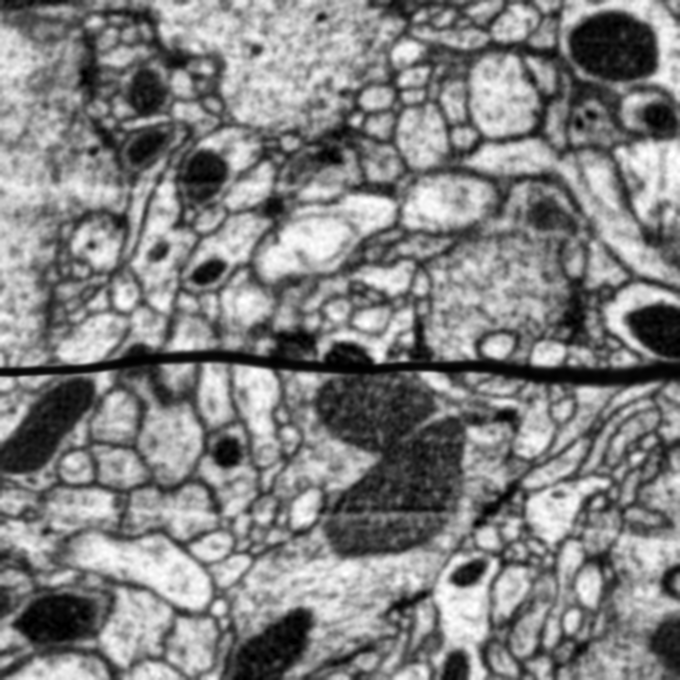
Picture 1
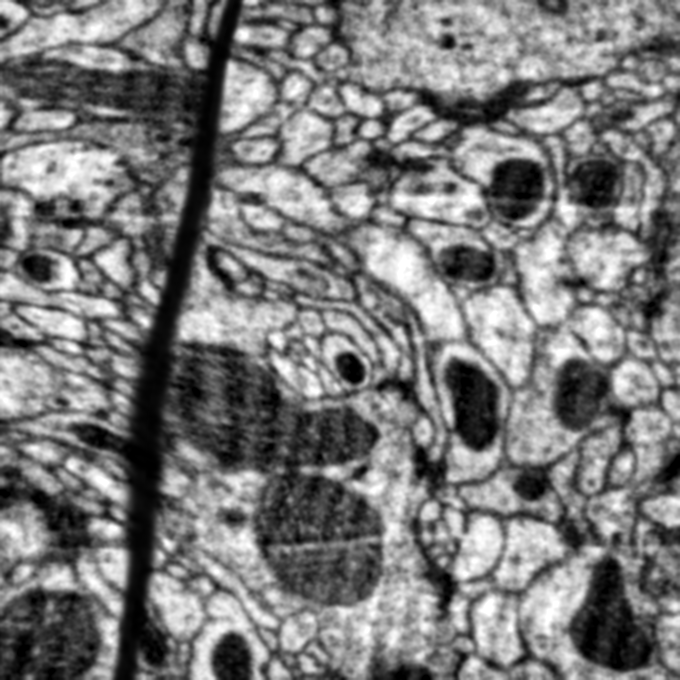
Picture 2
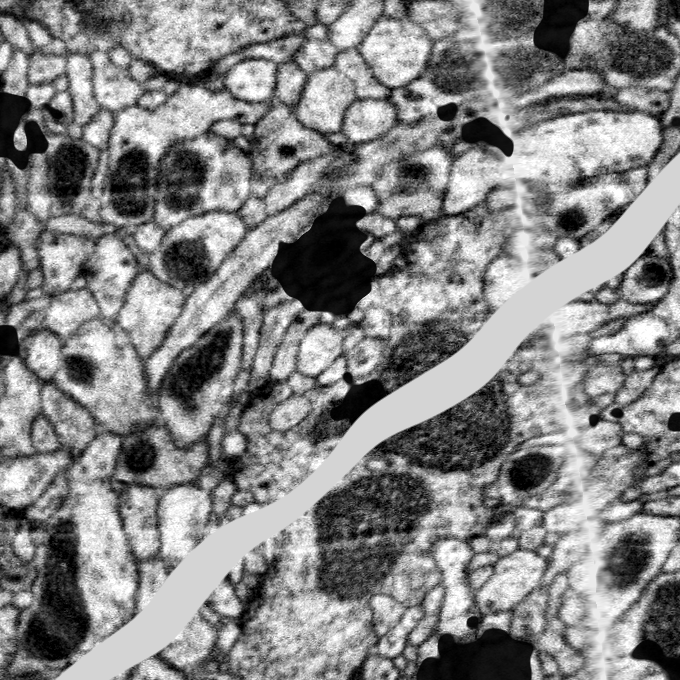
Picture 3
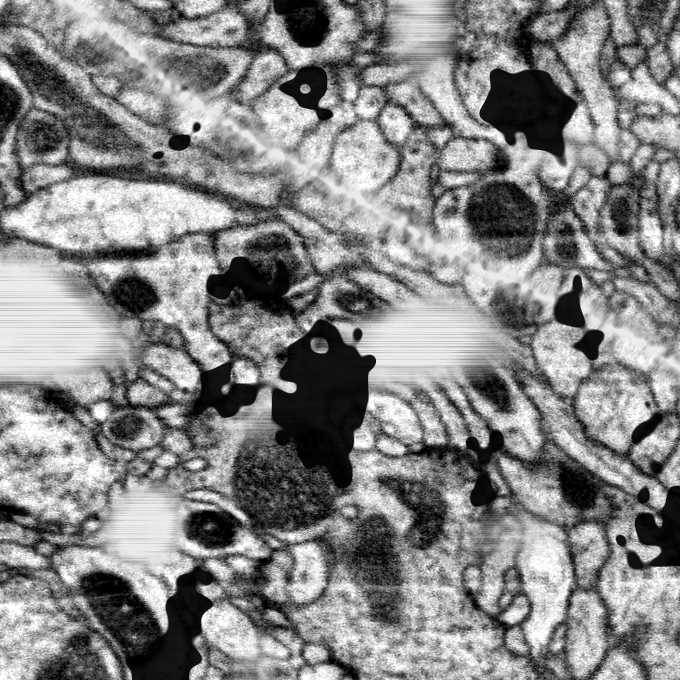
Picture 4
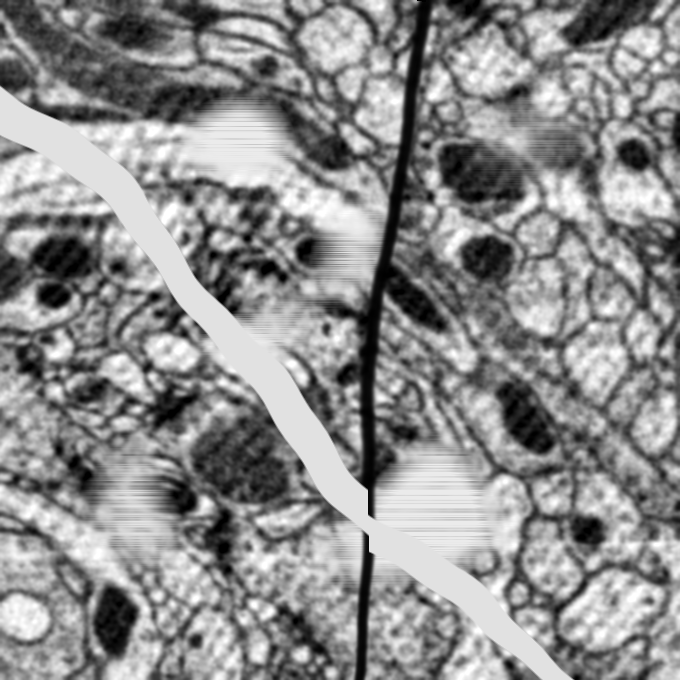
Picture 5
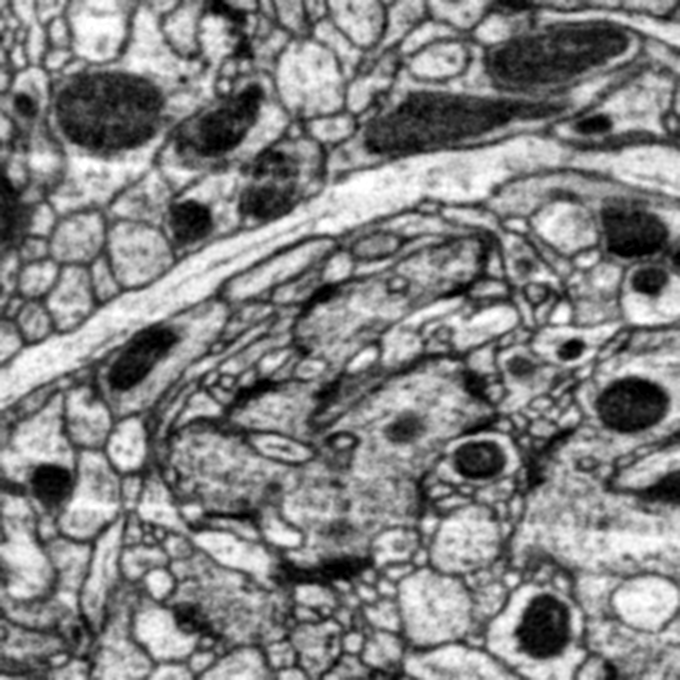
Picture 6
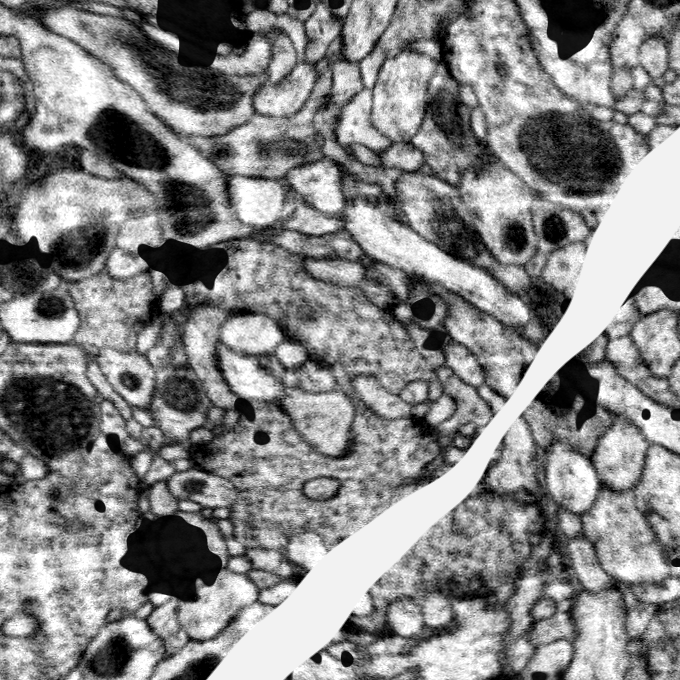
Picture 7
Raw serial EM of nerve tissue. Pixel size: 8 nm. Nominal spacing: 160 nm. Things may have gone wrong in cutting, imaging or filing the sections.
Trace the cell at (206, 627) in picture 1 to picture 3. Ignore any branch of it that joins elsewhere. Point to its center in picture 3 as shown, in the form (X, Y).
(186, 641)

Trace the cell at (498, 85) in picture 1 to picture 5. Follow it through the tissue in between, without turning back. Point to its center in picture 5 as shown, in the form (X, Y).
(342, 36)

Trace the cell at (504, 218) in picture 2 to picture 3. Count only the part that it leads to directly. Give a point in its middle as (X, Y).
(139, 139)

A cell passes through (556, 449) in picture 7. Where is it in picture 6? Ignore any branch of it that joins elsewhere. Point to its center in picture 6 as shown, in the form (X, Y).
(126, 446)

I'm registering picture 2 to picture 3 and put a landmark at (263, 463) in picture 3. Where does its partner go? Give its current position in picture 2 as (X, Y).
(407, 472)

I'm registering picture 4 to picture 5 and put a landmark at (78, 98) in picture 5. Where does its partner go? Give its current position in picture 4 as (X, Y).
(95, 163)

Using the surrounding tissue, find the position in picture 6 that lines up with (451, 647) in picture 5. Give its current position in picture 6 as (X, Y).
(159, 592)

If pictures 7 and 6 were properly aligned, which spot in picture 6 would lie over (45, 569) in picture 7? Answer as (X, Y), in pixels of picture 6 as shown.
(626, 550)

